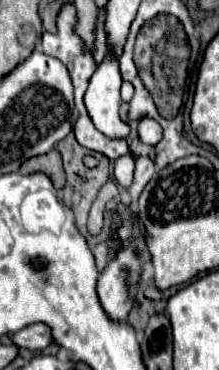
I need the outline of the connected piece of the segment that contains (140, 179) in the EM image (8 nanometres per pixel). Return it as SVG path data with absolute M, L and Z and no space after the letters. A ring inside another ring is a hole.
M140 156L136 160L136 168L134 168L134 184L128 188L128 194L130 194L130 200L136 200L140 196L140 192L144 190L144 186L148 184L148 180L152 178L152 174L156 172L156 166L150 158L146 156Z

